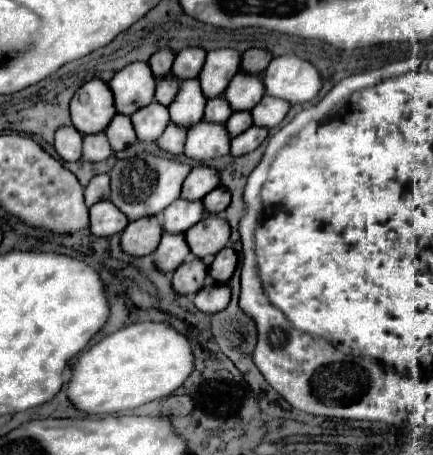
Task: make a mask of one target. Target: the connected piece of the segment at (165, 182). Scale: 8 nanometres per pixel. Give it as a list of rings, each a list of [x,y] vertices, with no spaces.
[[[146,154],[130,160],[120,160],[110,170],[110,180],[112,180],[110,202],[118,206],[120,212],[124,212],[130,222],[146,216],[156,216],[180,196],[180,186],[188,176],[188,172],[190,172],[190,166],[184,166],[178,158]]]

